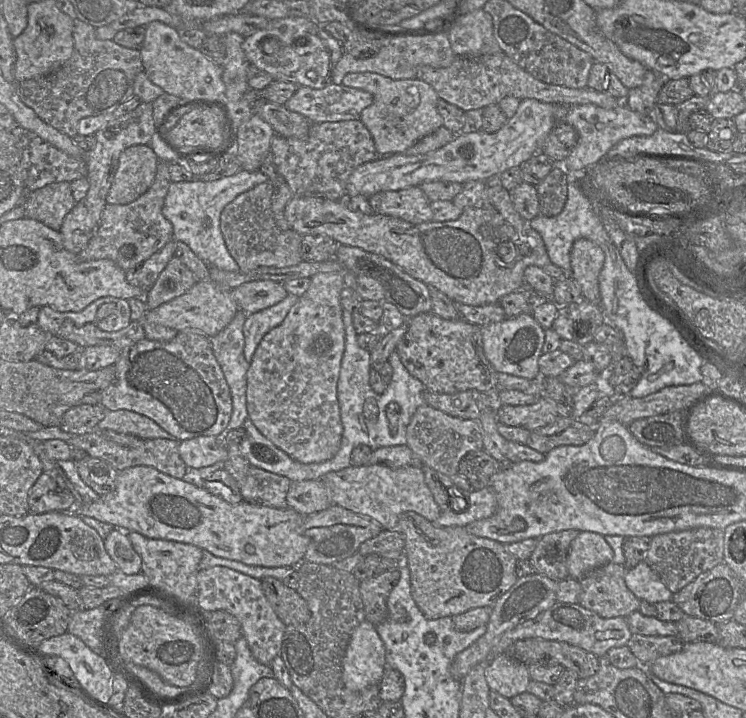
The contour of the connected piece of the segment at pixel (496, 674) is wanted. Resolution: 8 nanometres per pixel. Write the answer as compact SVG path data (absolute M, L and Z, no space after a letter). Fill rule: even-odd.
M508 653L490 658L485 676L490 690L507 699L526 692L531 682L527 665Z

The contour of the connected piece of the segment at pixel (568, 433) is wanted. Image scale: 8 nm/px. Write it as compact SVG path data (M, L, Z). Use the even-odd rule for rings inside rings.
M558 416L554 422L532 430L526 445L544 455L559 446L581 446L592 439L595 424L585 419Z

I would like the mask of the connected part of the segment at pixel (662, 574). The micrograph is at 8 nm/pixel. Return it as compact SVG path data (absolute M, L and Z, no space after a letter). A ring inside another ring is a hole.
M698 527L651 537L650 548L644 562L659 576L665 586L675 594L696 579L701 573L722 563L724 561L723 557L723 530Z

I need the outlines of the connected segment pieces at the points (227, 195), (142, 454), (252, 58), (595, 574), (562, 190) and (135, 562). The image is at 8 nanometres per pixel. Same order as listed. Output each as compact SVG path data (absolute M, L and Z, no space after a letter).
M241 170L236 174L206 182L195 179L190 182L171 182L162 213L173 226L173 240L187 244L207 265L220 270L240 272L236 261L229 253L220 228L220 216L227 204L238 195L269 179L261 171Z
M97 431L73 436L67 441L71 447L81 448L89 456L109 462L118 472L135 466L149 466L176 479L182 479L187 466L180 457L179 442L176 439L164 438L141 439L129 446L123 446L105 439Z
M288 16L271 20L266 28L245 37L242 49L251 65L267 72L273 80L288 81L298 86L322 89L332 84L333 71L343 55L342 43L310 17Z
M613 562L597 568L579 582L579 605L602 618L627 618L639 610L640 601L626 586L627 568Z
M552 168L549 174L536 186L540 214L547 217L558 215L567 200L567 174L559 168Z
M115 528L104 539L104 545L123 573L133 575L142 572L142 559L125 531Z

